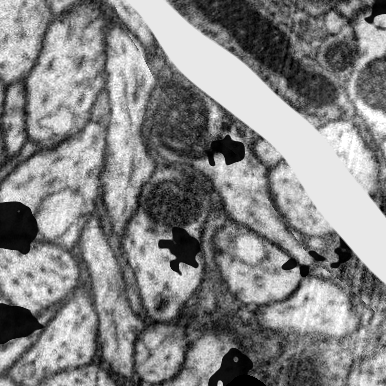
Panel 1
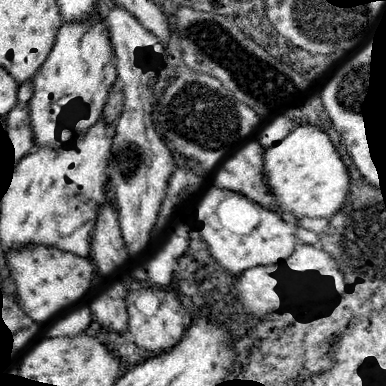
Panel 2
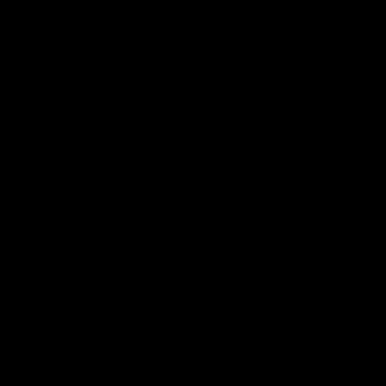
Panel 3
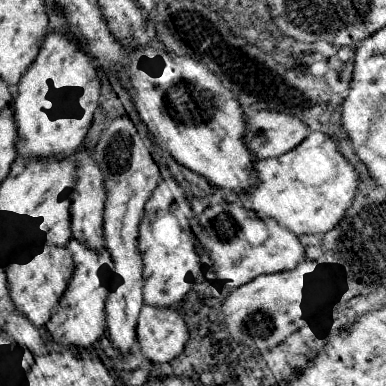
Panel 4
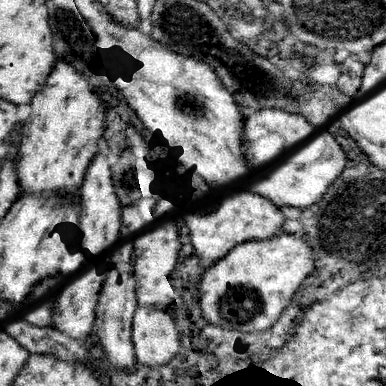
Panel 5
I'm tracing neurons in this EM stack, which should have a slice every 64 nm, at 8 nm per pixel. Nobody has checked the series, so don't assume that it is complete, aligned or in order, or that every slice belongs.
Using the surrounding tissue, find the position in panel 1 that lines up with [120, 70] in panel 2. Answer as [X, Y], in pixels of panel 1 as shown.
[108, 80]

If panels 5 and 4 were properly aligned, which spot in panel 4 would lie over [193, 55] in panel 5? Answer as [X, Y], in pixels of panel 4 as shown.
[192, 58]

